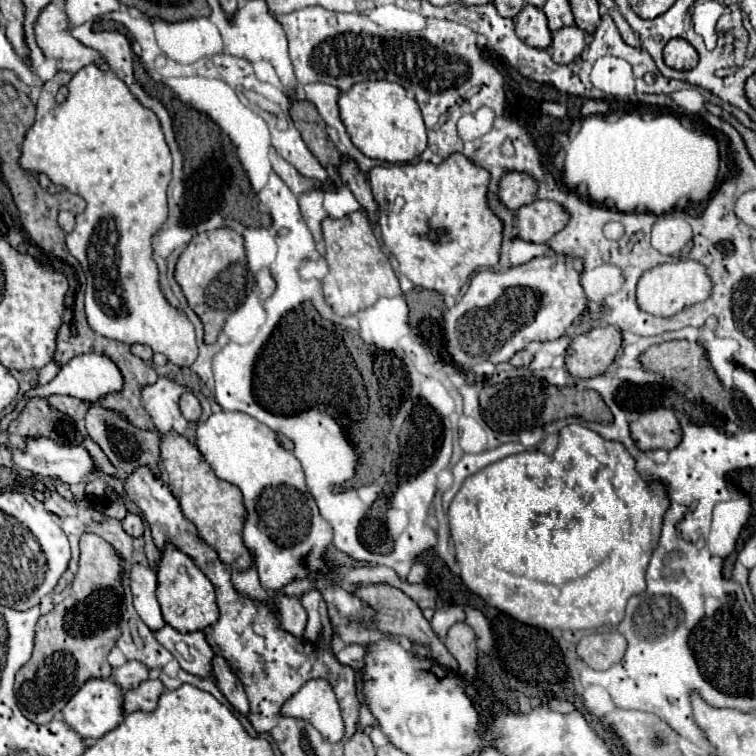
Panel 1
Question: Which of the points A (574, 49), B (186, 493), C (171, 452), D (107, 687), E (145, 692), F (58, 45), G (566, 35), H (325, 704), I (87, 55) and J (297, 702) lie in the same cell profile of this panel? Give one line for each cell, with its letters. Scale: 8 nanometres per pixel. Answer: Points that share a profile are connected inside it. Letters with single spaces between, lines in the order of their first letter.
A G
B C
D
E
F I
H J

